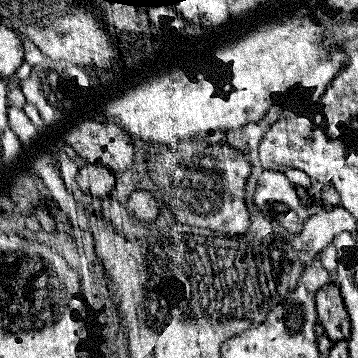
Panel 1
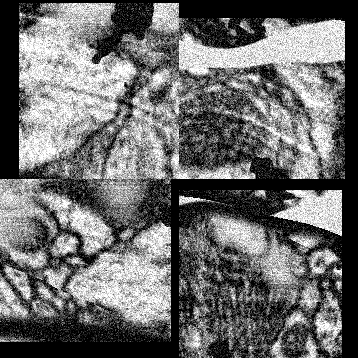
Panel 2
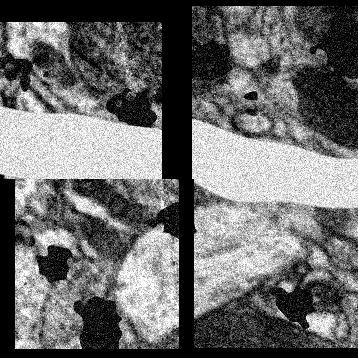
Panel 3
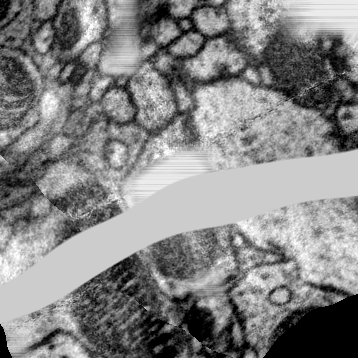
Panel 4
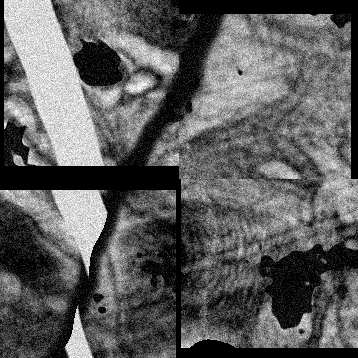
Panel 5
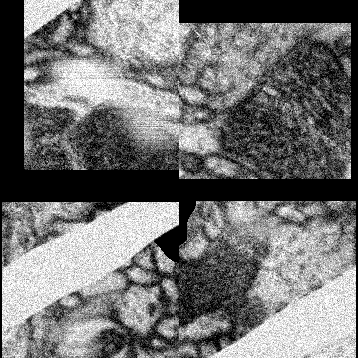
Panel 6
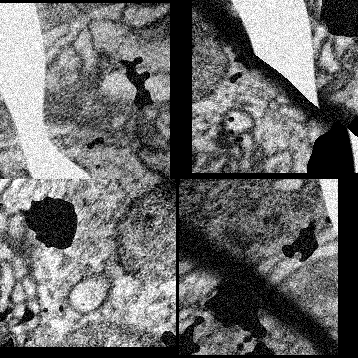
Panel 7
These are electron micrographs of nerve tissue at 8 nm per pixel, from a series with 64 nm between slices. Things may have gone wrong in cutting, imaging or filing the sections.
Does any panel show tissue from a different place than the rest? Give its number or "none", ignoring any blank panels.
7

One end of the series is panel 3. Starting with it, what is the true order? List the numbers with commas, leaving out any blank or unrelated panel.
3, 6, 5, 2, 1, 4

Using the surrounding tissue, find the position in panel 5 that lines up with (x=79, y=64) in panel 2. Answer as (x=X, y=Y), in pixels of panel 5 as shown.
(x=259, y=49)

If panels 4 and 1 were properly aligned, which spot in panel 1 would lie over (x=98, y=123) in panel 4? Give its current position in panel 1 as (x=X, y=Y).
(x=102, y=206)

